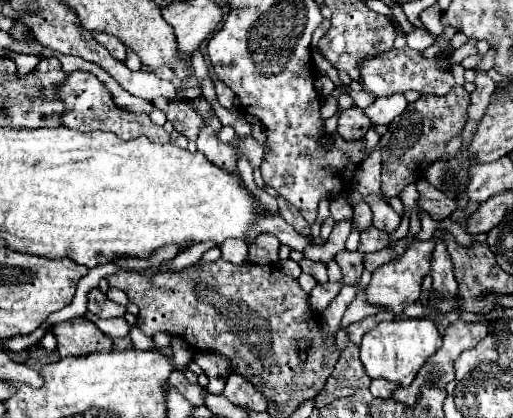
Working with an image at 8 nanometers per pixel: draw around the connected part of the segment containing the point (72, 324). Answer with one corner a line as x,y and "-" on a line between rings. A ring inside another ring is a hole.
71,319
55,325
53,329
57,337
57,351
61,357
81,357
95,351
111,351
113,341
105,333
101,333
93,323
85,319

